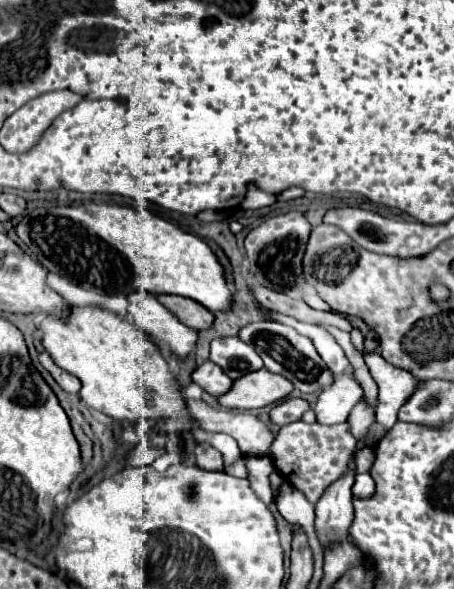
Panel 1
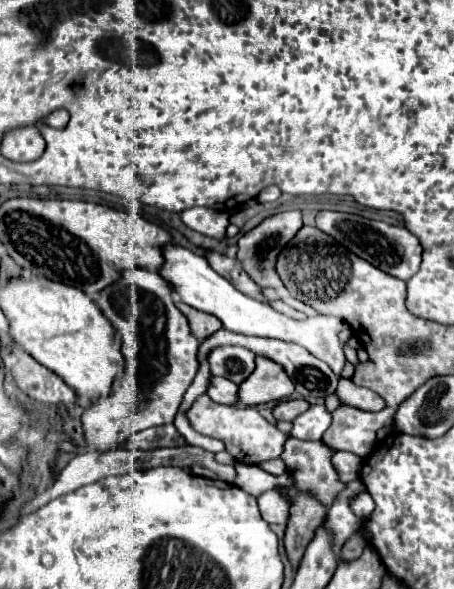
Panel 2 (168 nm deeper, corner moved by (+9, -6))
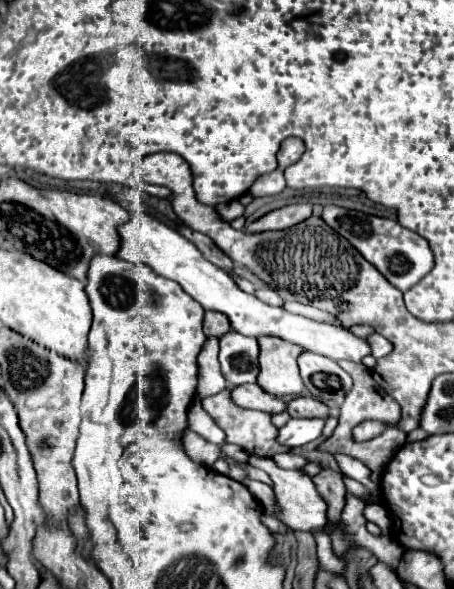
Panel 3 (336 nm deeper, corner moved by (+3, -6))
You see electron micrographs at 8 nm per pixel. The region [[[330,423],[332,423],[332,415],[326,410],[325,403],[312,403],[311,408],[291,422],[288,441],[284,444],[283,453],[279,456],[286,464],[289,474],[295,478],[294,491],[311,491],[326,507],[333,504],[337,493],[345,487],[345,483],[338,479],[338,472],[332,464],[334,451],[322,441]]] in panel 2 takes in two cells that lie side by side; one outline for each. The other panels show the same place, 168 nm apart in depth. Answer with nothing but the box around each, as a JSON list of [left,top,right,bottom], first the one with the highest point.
[[289,403,332,441],[279,436,345,507]]

